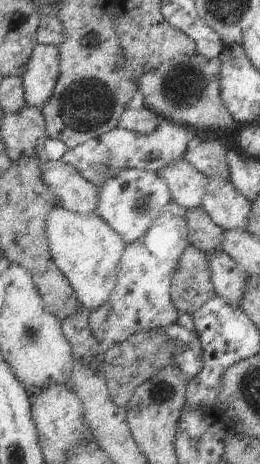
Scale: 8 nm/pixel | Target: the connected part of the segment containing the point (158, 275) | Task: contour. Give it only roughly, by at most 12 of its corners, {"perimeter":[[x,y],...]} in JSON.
{"perimeter":[[171,201],[125,245],[116,287],[91,311],[104,350],[177,321],[170,284],[190,243]]}

